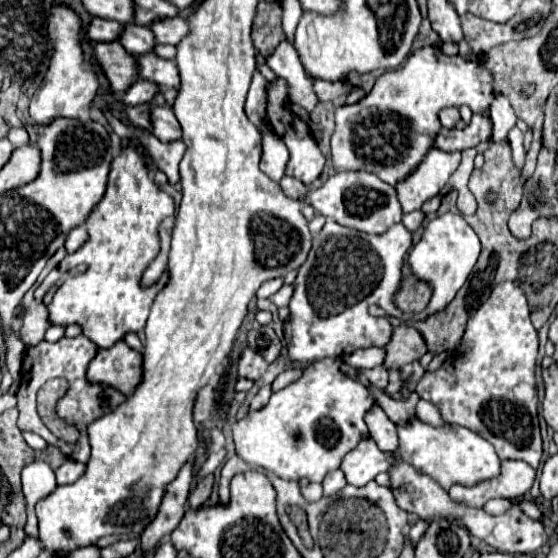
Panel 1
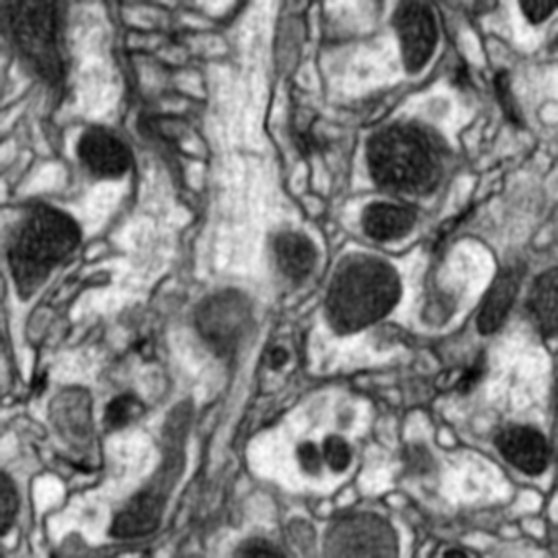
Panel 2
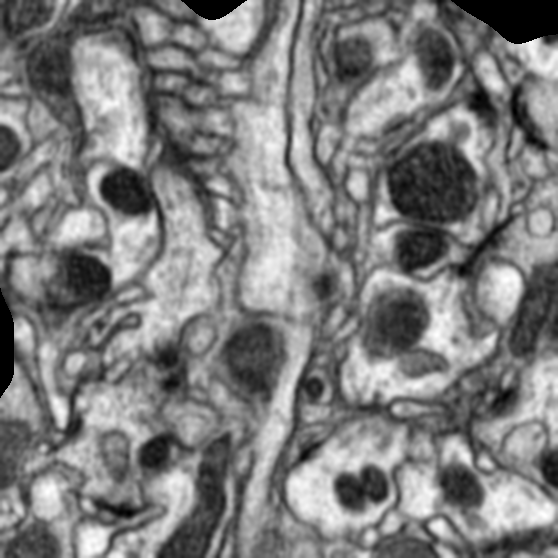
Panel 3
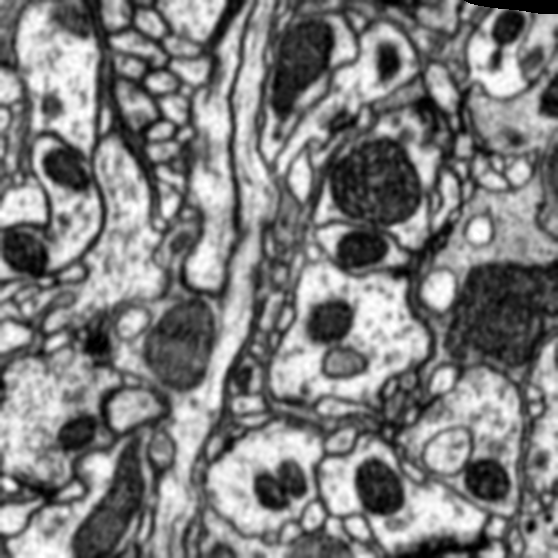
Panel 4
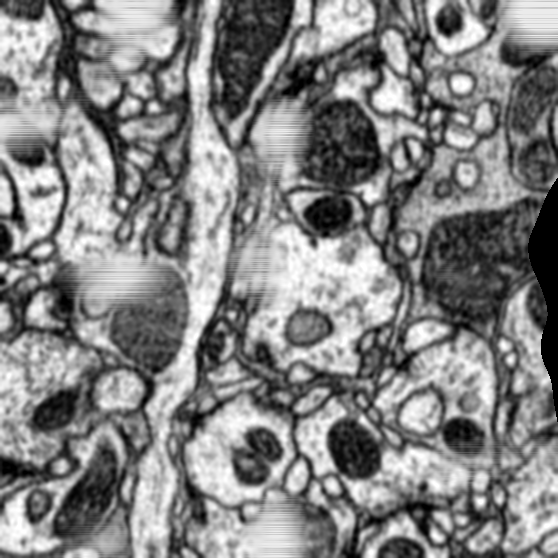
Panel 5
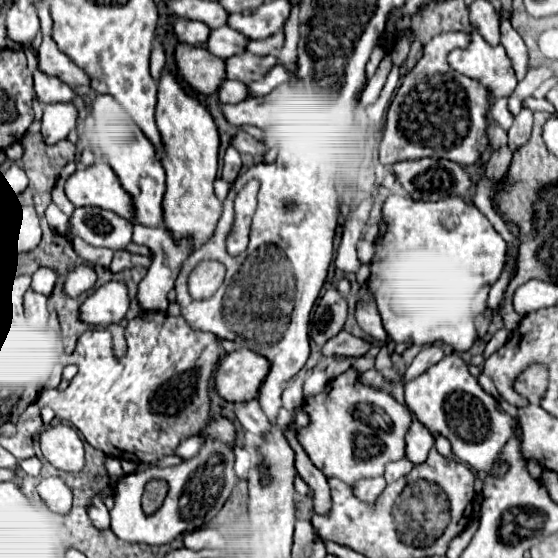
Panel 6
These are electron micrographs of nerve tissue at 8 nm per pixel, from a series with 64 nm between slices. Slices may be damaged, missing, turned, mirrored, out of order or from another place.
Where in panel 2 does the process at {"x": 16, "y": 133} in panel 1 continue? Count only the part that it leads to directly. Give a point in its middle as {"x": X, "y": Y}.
{"x": 43, "y": 150}

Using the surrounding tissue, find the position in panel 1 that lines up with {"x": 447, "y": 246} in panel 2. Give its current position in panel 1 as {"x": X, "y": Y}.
{"x": 430, "y": 225}

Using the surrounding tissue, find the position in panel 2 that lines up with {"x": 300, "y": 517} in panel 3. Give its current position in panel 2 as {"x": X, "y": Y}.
{"x": 259, "y": 484}

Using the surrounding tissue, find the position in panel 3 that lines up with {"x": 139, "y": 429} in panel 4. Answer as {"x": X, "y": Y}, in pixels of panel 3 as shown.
{"x": 215, "y": 444}

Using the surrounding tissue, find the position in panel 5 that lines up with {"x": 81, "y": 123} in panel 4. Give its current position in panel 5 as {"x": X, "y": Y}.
{"x": 37, "y": 103}

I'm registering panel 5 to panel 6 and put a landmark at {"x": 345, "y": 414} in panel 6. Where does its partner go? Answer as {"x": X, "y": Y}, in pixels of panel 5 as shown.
{"x": 232, "y": 439}

